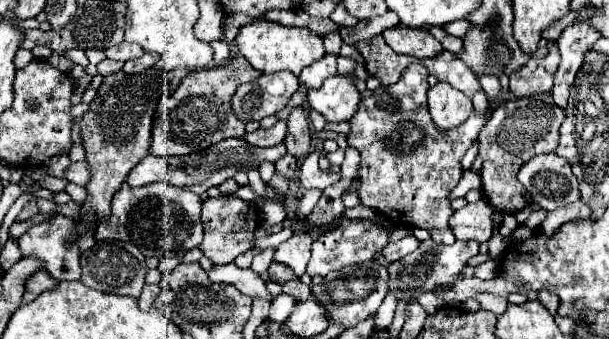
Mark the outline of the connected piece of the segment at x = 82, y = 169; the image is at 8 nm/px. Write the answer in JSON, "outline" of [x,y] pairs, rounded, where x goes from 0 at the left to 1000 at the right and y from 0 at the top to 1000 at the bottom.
{"outline":[[[130,475],[130,481],[117,481],[107,504],[107,528],[117,534],[117,540],[126,540],[126,546],[140,546],[146,534],[146,499],[143,499],[143,481]]]}

